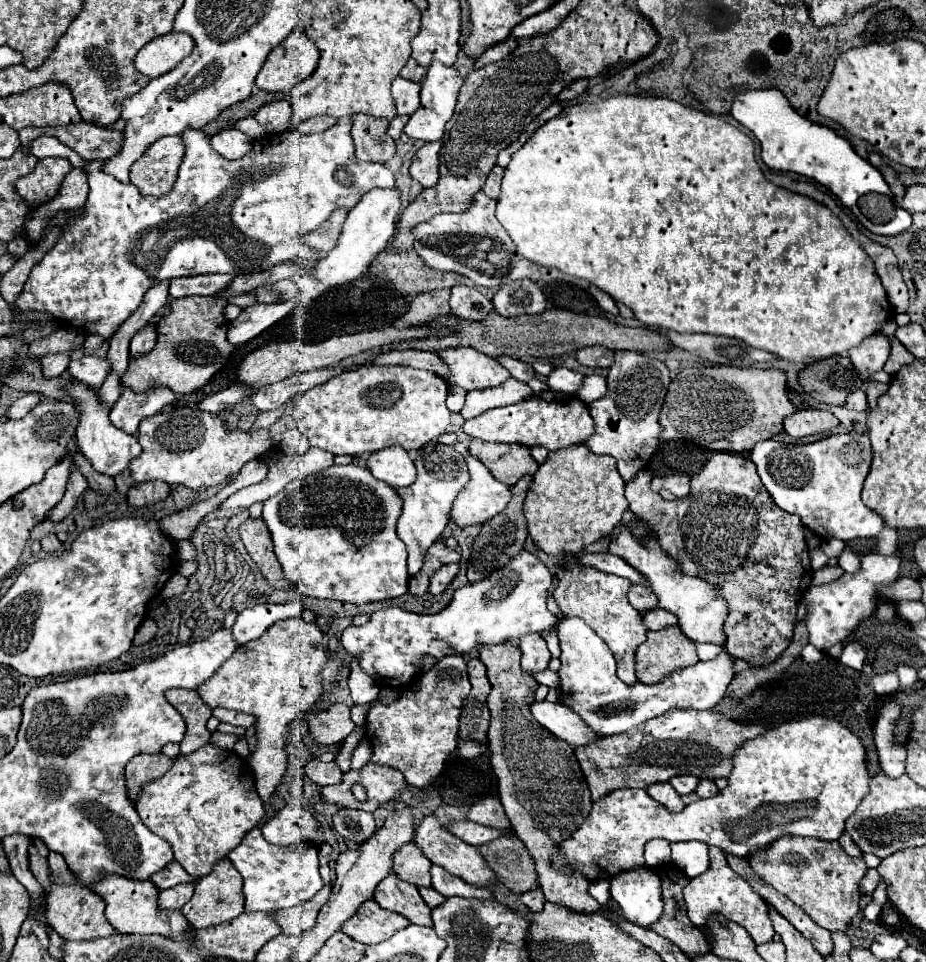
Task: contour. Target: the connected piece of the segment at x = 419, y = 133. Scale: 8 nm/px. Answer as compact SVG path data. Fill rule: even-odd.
M432 61L428 67L428 73L420 81L420 85L420 107L416 109L416 113L410 115L404 127L404 133L410 138L420 139L420 141L438 141L438 139L442 139L446 121L452 117L452 111L454 111L454 105L458 99L458 91L464 85L464 79L456 67L446 67L438 61Z

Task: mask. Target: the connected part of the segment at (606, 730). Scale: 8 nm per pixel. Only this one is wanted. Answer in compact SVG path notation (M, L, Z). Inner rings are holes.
M564 617L558 625L560 639L560 691L562 703L572 707L588 723L588 727L600 735L626 733L670 709L714 709L724 697L728 683L736 675L736 657L730 657L726 649L712 661L698 661L692 667L680 669L656 685L624 685L616 677L616 661L608 645L578 617Z

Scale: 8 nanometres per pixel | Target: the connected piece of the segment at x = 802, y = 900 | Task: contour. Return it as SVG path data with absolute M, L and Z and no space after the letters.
M786 835L766 849L750 853L750 867L776 891L794 901L808 917L828 931L846 931L850 919L860 911L858 883L866 873L860 857L850 857L838 841Z

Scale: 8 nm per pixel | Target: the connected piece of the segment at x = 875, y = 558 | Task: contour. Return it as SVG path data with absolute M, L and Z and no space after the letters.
M810 551L810 557L812 557L812 567L818 569L818 571L815 571L813 575L812 584L814 585L810 585L806 589L806 593L804 593L804 603L808 607L808 613L806 613L808 633L810 633L810 643L816 649L828 651L832 645L844 643L844 639L864 619L868 619L874 613L874 609L876 609L876 597L874 597L876 595L876 587L898 579L900 559L898 557L884 557L884 555L872 555L872 553L868 553L868 555L862 557L862 569L860 569L860 573L850 575L850 573L844 573L840 567L826 565L828 557L824 555L824 551Z

